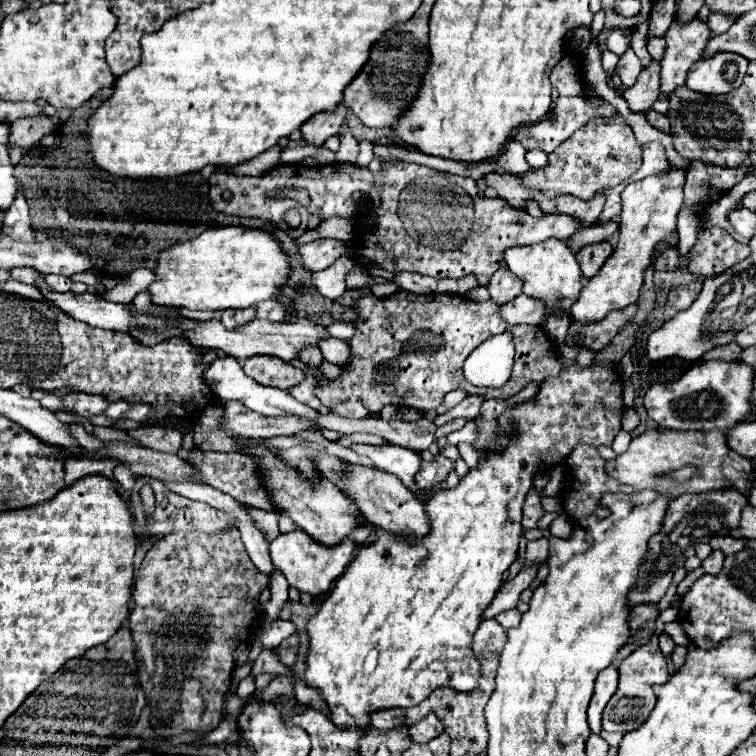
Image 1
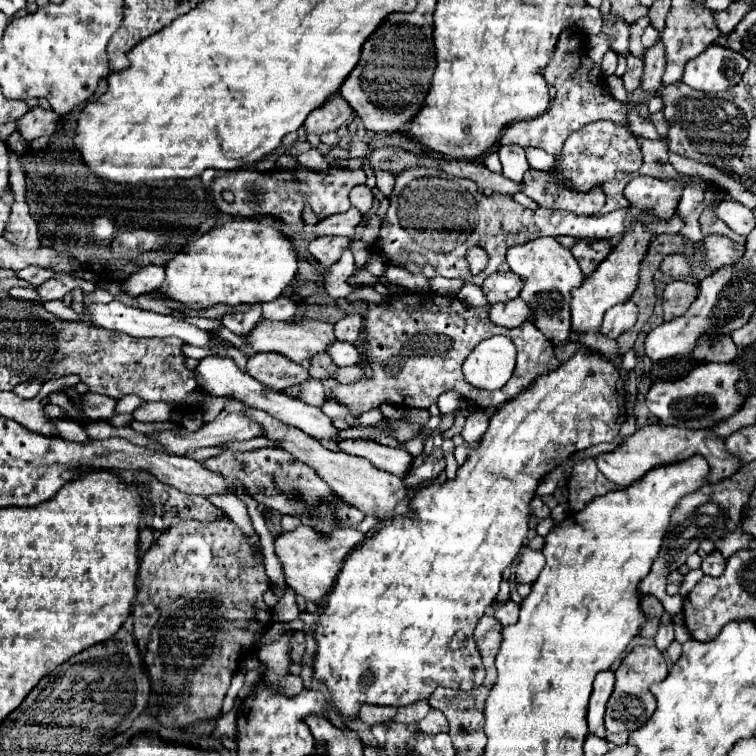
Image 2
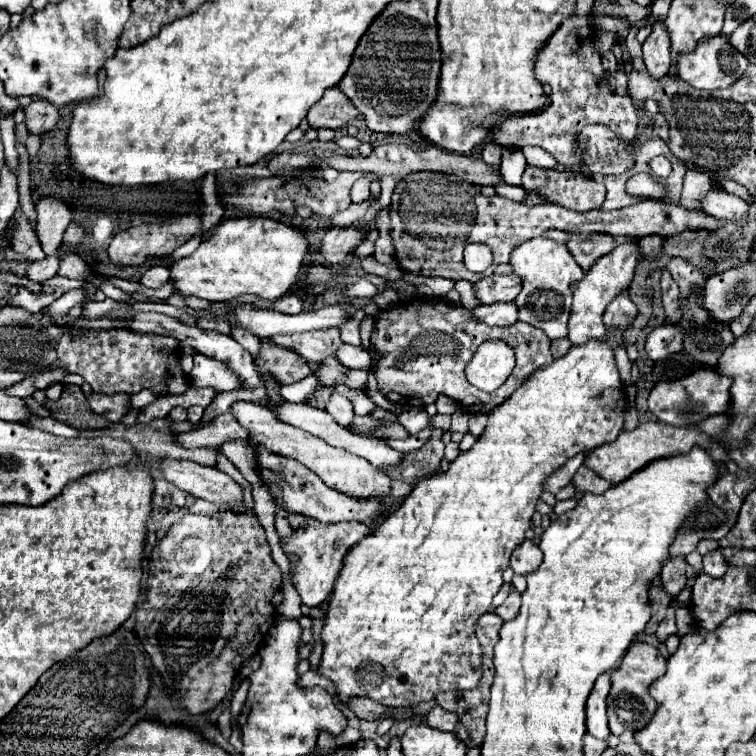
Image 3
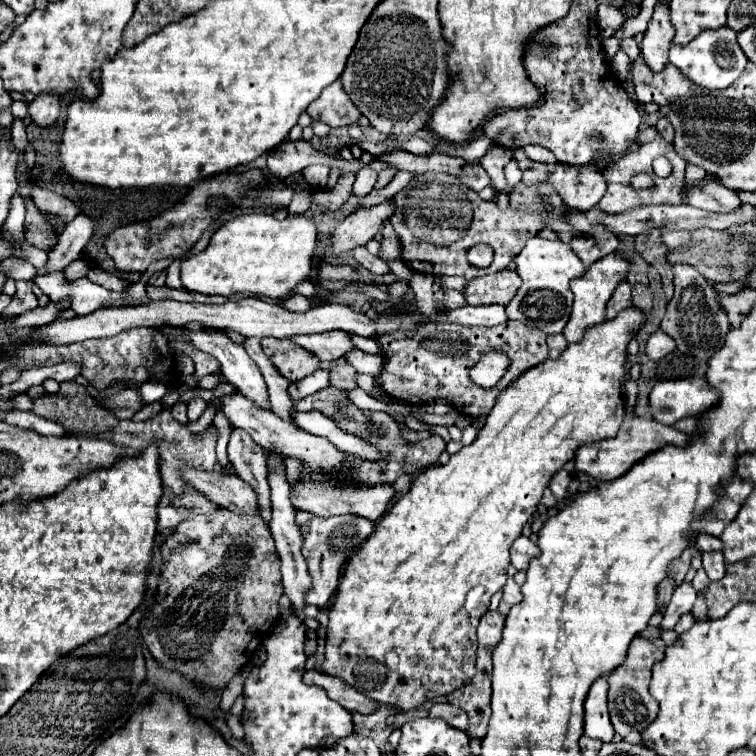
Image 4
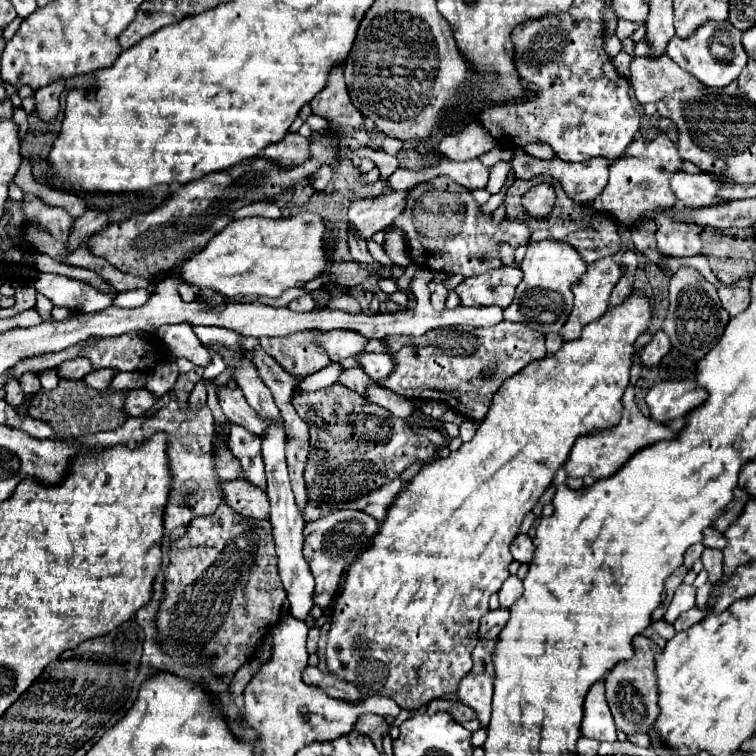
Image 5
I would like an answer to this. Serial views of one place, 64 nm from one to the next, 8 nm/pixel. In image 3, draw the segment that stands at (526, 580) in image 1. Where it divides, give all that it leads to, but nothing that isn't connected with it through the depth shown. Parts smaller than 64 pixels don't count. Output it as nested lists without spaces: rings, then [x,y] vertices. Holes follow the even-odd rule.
[[[530,540],[522,542],[514,554],[512,554],[512,560],[510,560],[510,568],[514,570],[514,574],[522,574],[522,576],[528,576],[530,572],[536,572],[536,568],[542,564],[542,550],[532,544]]]

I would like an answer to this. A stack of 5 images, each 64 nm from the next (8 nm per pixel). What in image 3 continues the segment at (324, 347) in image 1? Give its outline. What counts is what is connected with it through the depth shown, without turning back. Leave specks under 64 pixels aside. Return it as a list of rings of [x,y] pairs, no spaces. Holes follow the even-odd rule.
[[[342,344],[336,352],[336,360],[340,364],[344,364],[346,368],[370,368],[374,364],[374,358],[370,352],[364,352],[362,348],[356,348],[356,346],[350,346],[350,344]]]

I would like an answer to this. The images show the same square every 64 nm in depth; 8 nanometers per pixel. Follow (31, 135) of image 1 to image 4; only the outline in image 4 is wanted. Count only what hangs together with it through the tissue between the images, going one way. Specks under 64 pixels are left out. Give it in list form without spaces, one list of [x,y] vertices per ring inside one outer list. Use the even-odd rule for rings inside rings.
[[[40,94],[28,104],[28,114],[32,118],[32,124],[38,128],[52,126],[60,116],[60,102],[54,94]]]

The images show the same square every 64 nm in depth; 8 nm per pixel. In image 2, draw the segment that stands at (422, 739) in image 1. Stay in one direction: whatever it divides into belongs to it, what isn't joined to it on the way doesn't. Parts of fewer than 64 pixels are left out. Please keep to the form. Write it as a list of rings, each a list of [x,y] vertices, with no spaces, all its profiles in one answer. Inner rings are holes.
[[[430,710],[424,720],[416,724],[416,732],[420,734],[438,734],[438,732],[448,732],[448,720],[442,712]]]

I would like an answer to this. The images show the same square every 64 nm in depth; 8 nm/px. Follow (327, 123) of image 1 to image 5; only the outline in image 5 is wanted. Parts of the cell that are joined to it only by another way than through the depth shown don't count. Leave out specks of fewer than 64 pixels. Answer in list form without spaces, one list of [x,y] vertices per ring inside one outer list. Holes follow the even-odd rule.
[[[336,66],[330,74],[328,86],[310,102],[312,114],[326,118],[332,124],[348,126],[348,128],[362,128],[364,116],[352,106],[350,96],[344,84],[342,66]]]

